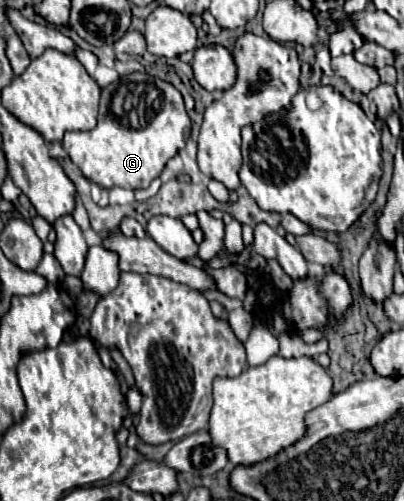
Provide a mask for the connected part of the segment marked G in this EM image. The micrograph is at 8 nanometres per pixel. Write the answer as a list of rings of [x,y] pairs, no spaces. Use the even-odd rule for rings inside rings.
[[[151,78],[153,84],[161,91],[161,109],[157,115],[139,129],[123,127],[119,119],[111,113],[111,93],[103,91],[103,101],[99,107],[99,123],[91,131],[71,131],[63,139],[63,149],[69,153],[71,161],[81,169],[81,173],[101,185],[101,187],[123,187],[123,189],[145,189],[153,179],[157,179],[165,163],[177,155],[185,145],[187,131],[191,121],[187,117],[181,93],[173,85],[159,78]]]

